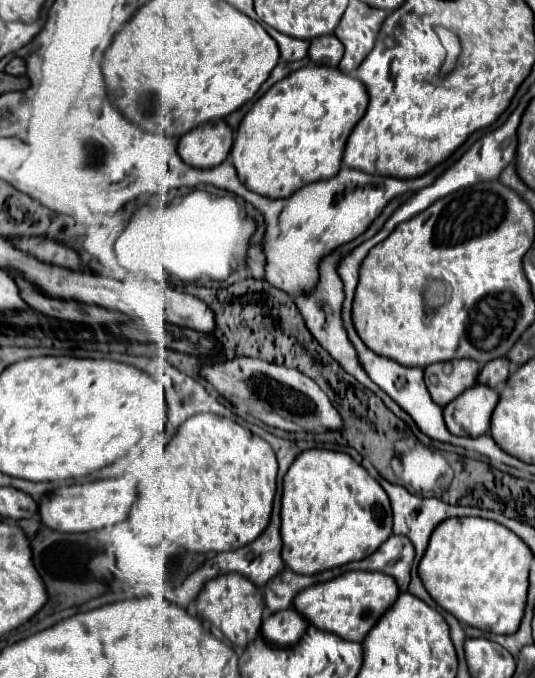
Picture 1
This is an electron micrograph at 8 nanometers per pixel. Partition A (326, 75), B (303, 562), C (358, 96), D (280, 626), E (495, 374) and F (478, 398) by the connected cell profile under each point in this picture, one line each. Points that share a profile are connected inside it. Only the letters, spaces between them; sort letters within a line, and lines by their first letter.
A C
B
D
E
F

